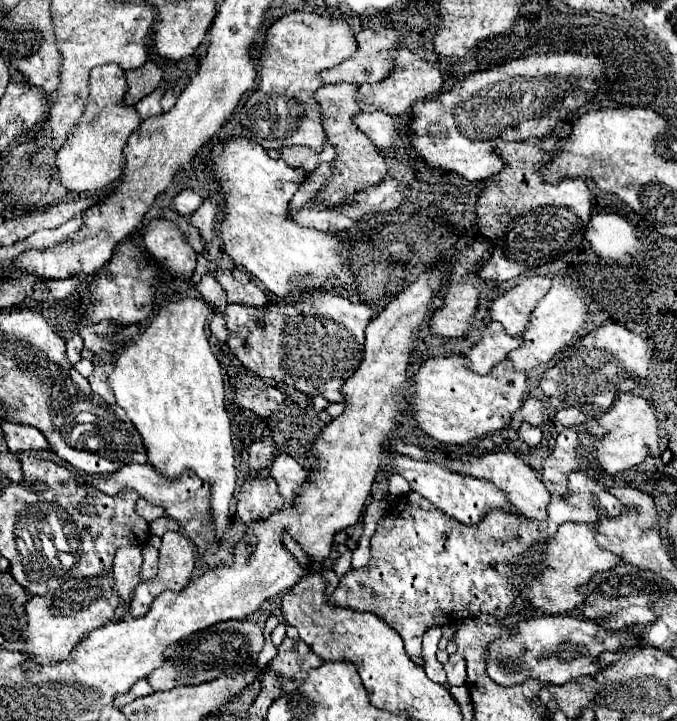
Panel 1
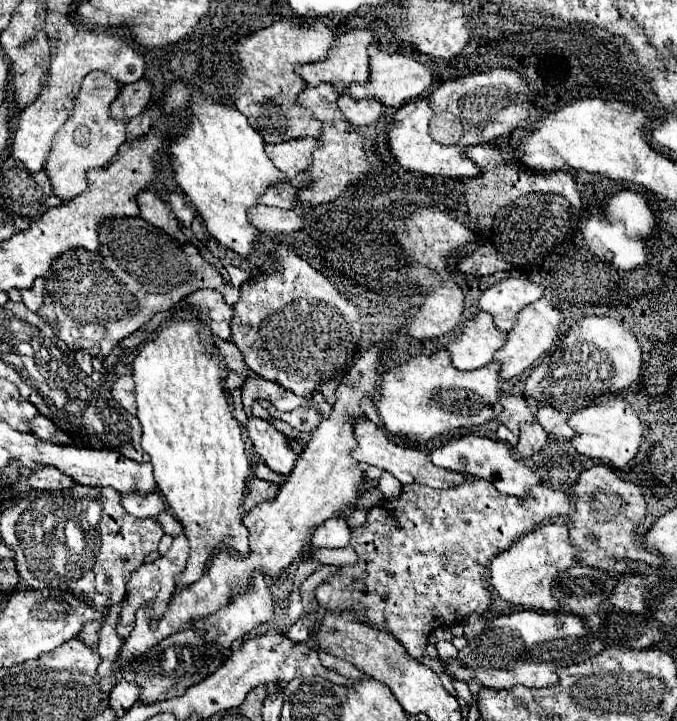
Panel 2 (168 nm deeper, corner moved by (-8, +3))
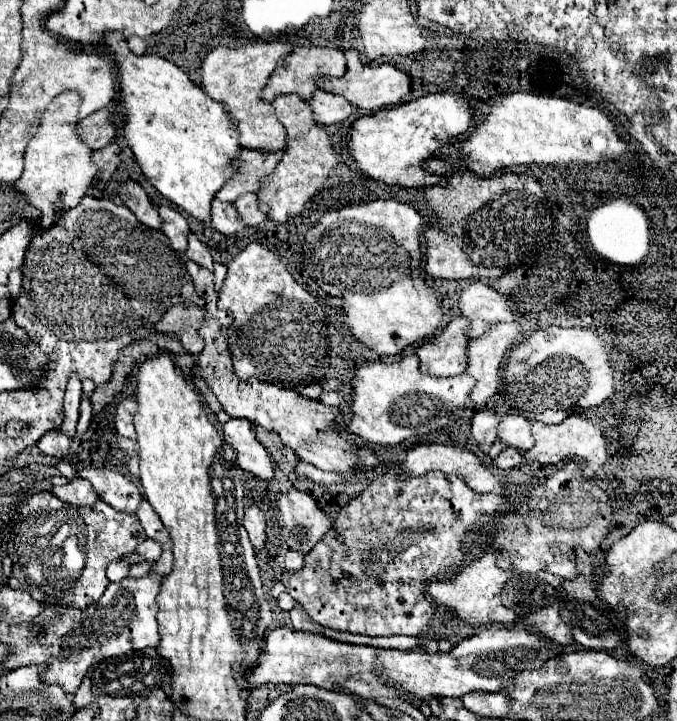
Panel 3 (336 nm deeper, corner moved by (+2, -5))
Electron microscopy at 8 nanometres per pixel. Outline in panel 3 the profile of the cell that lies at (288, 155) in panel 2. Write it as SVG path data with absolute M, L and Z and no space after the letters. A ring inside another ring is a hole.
M243 149L241 151L241 173L229 181L221 193L217 193L219 201L233 203L239 195L257 191L261 181L273 175L273 169L283 159L283 151L263 151L263 149Z

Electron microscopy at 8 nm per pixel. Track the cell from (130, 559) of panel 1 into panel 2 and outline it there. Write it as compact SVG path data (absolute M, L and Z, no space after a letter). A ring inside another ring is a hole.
M121 603L111 607L109 615L107 615L107 625L101 629L101 641L97 647L97 653L101 657L101 663L99 663L99 675L101 677L109 677L113 673L115 657L119 657L119 649L123 645L123 641L115 633L115 623L117 623L119 611L121 611Z

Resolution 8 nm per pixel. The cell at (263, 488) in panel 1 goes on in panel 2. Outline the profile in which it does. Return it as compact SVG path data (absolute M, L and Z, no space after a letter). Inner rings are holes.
M253 479L251 485L249 485L249 489L247 489L245 503L243 503L245 511L251 511L255 505L259 505L259 503L275 497L275 493L277 493L277 487L275 487L275 485L265 483L265 481L261 481L261 479Z

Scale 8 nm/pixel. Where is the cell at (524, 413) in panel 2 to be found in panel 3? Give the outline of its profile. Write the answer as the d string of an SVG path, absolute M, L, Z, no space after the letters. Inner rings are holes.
M479 411L475 413L473 417L473 433L479 435L479 443L481 443L481 449L485 454L488 454L487 447L493 445L497 441L497 425L501 423L503 415L501 413L491 413L491 411Z

